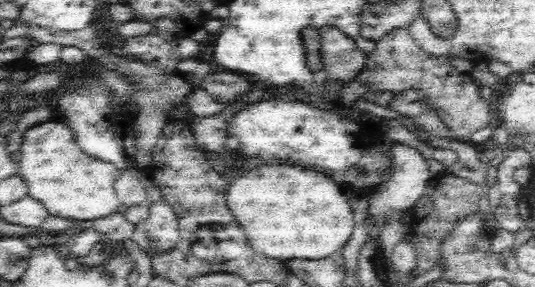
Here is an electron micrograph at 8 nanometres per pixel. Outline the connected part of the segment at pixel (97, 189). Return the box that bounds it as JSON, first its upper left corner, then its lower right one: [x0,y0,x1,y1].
[18,118,121,222]

